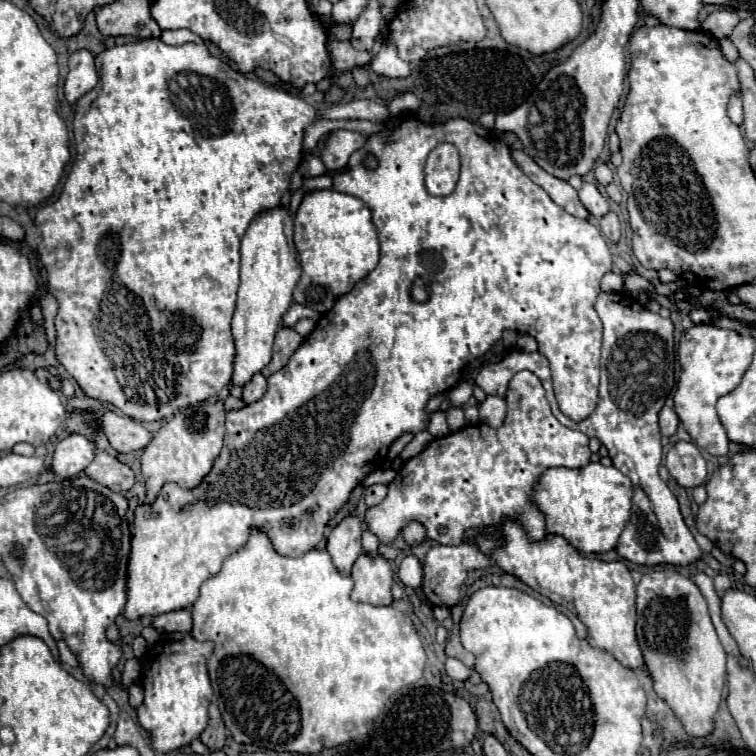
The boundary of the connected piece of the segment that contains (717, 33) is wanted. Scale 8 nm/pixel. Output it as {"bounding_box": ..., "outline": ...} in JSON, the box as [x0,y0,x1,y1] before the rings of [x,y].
{"bounding_box":[702,7,740,39],"outline":[[[718,7],[702,21],[702,29],[706,33],[710,33],[712,37],[722,39],[732,33],[732,29],[738,25],[738,21],[740,21],[740,17],[732,7]]]}

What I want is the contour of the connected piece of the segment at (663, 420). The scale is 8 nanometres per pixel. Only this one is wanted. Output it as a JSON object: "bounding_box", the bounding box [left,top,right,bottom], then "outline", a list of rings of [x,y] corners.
{"bounding_box":[660,407,678,437],"outline":[[[662,407],[662,411],[660,411],[660,431],[662,431],[662,435],[670,437],[670,435],[676,433],[676,429],[678,429],[678,415],[674,413],[674,409]]]}

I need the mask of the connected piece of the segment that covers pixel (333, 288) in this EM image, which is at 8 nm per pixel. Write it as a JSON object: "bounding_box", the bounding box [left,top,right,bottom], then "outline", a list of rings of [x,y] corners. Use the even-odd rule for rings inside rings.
{"bounding_box":[294,189,380,313],"outline":[[[334,189],[304,195],[294,219],[294,245],[302,265],[302,277],[294,289],[294,301],[326,313],[340,295],[346,295],[364,279],[380,259],[378,233],[370,209],[352,195]]]}

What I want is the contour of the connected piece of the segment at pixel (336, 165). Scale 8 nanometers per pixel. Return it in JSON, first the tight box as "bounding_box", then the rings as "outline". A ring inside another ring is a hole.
{"bounding_box":[320,129,364,171],"outline":[[[338,129],[334,133],[330,133],[328,143],[320,155],[322,163],[330,169],[330,171],[338,171],[344,169],[348,163],[348,157],[360,149],[364,145],[364,139],[360,133],[356,131],[346,131],[346,129]]]}

